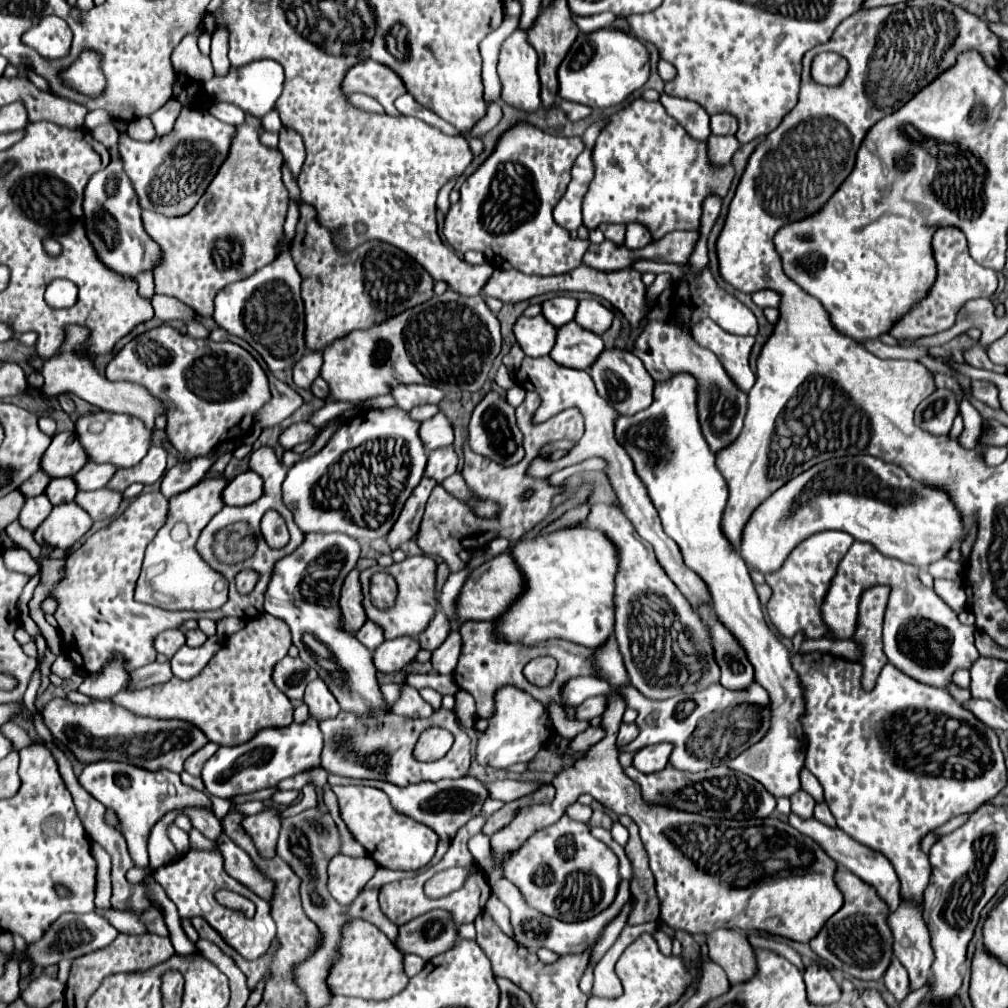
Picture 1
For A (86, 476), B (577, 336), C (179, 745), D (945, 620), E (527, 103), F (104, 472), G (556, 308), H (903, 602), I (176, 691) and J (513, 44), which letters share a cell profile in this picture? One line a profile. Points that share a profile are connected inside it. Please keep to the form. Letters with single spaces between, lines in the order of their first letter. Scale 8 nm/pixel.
A F
B
C
D H
E J
G
I

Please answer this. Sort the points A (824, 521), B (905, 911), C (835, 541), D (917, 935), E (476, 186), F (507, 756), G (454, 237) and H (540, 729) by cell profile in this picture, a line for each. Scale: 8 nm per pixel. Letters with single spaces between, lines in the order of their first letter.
A
B D
C
E G
F H

